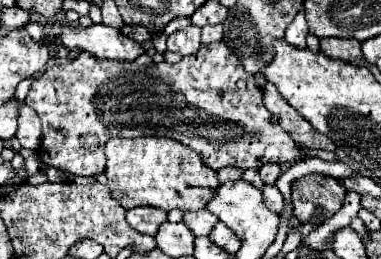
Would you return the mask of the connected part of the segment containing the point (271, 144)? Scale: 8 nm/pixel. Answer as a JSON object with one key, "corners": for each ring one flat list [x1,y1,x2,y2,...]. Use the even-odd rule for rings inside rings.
{"corners":[[214,42,214,44,202,44,200,50,192,56,184,56,180,62,176,64,168,64,168,62,160,62,160,64,150,64,150,66,138,66,136,62,116,62,116,60,102,60,102,58,96,58,88,52,80,52,78,58,74,58,72,62,68,64,60,64,60,66,52,66,48,68,42,76,38,76,32,86,30,86,30,92,24,100,26,106,30,106,32,110,36,110,36,114,40,116,42,120,42,142,40,142,40,148,38,148,38,160,46,166,54,166,62,172,70,172,70,174,76,174,76,176,96,176,96,174,102,174,104,172,104,144,114,138,114,136,128,136,128,138,136,138,136,136,166,136,166,138,172,138,172,140,178,140,182,142,184,146,192,148,212,170,220,170,224,166,236,166,236,168,260,168,262,164,268,164,268,162,298,162,298,160,306,160,308,156,304,154,304,150,300,146,296,146,292,142,292,138,282,130,280,124,274,124,272,122,272,114,268,112,268,108,262,104,262,90,254,84,254,78,252,74,248,74,240,60,236,58,234,52,228,50,228,46,224,42]]}

